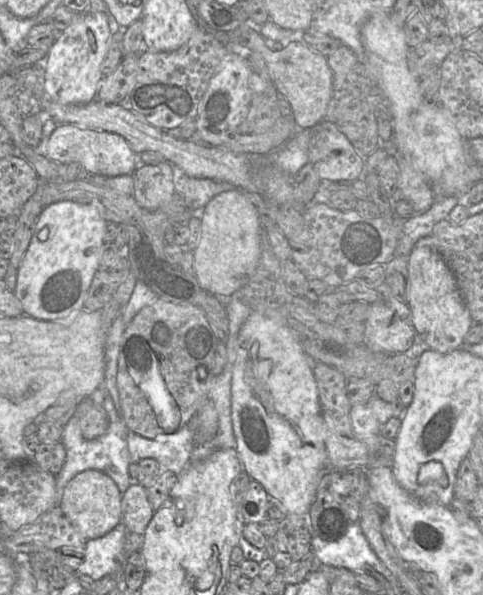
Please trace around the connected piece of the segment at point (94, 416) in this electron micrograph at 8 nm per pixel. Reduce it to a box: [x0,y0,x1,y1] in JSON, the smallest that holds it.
[74,398,109,440]

